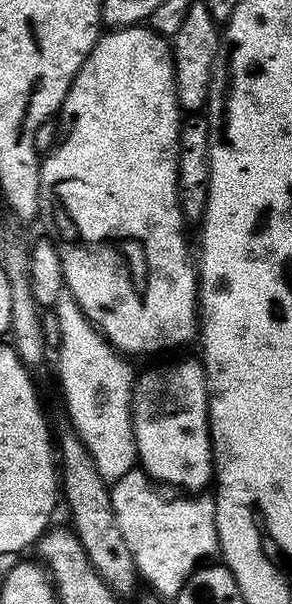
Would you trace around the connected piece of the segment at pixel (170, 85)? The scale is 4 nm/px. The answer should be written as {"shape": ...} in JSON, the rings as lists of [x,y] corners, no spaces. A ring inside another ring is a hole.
{"shape":[[[147,24],[122,26],[101,33],[96,47],[86,56],[78,76],[74,76],[72,87],[64,97],[62,107],[62,137],[52,147],[50,153],[40,163],[40,213],[41,219],[52,222],[56,218],[56,234],[60,247],[62,272],[67,293],[86,318],[94,323],[96,329],[125,356],[132,354],[160,354],[163,350],[176,350],[184,346],[198,334],[198,270],[188,259],[188,242],[184,239],[186,219],[180,208],[180,128],[182,111],[176,99],[176,70],[172,66],[172,47],[169,39]],[[72,226],[84,242],[72,242]]]}

